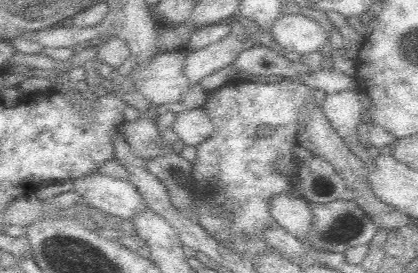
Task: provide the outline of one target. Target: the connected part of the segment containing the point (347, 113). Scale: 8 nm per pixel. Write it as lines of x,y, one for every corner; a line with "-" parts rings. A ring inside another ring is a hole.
343,90
330,94
321,105
324,115
330,121
332,128
342,136
346,142
354,142
360,140
356,134
356,128
362,122
366,113
366,99
362,94
357,94
356,91

